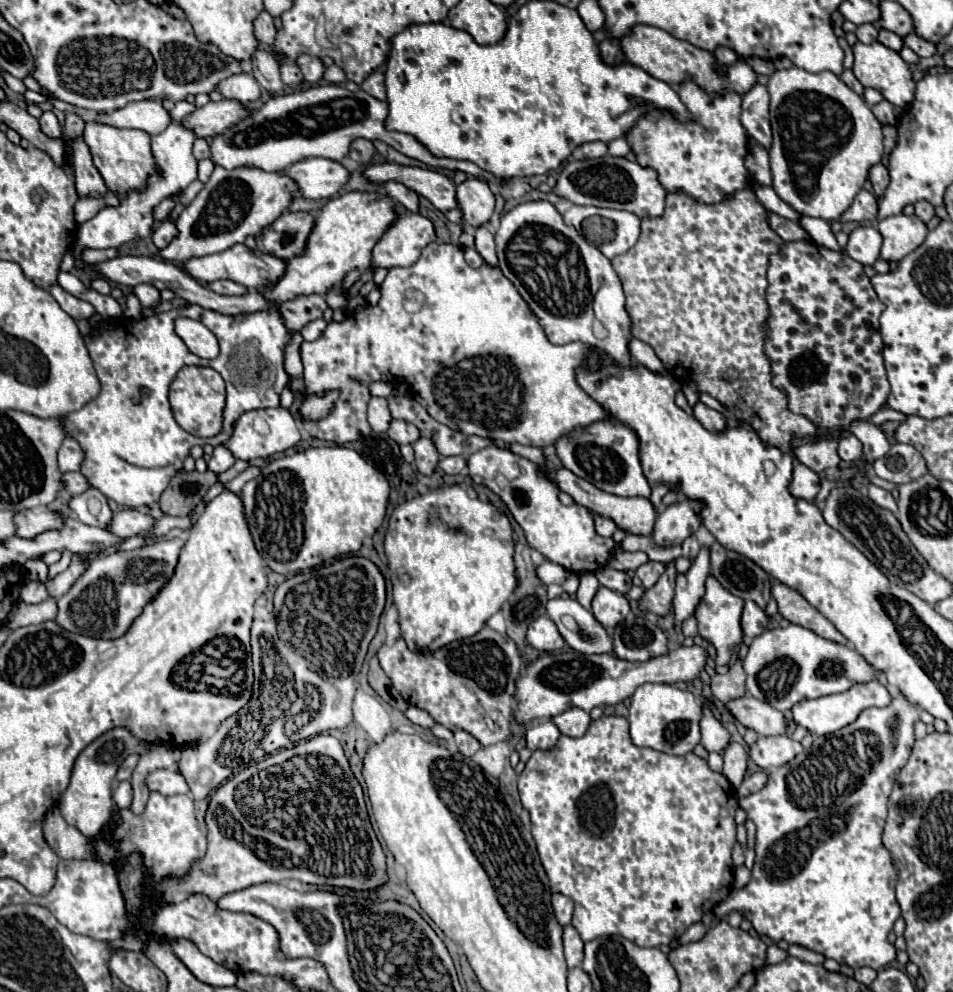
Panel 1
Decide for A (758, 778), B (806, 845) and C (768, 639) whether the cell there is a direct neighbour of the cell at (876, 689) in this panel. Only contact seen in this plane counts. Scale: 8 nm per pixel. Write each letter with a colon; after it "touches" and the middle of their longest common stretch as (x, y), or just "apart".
A: apart
B: touches (859, 714)
C: touches (833, 693)

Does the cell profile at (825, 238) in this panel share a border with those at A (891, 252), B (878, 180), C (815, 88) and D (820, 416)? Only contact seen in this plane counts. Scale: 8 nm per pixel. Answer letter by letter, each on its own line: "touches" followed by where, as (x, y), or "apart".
A: apart
B: apart
C: touches (816, 217)
D: touches (823, 245)

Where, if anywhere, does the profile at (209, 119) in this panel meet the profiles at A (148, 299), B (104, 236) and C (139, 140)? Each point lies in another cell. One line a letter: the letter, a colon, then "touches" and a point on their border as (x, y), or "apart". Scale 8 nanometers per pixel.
A: apart
B: touches (185, 127)
C: apart

